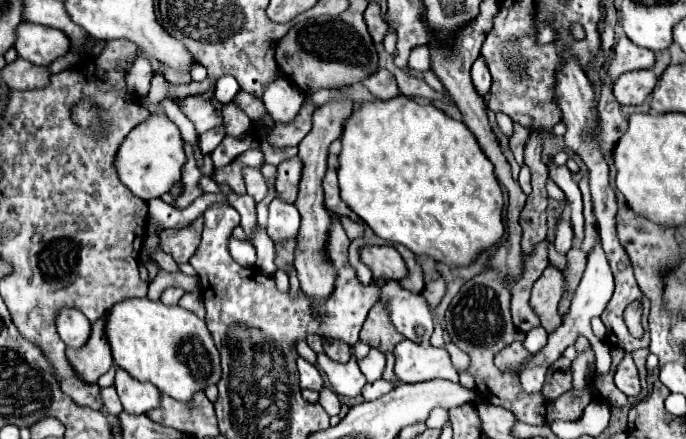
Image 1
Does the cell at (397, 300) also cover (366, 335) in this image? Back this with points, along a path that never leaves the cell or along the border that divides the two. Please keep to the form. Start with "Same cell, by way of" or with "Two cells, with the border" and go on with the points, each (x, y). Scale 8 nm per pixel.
Two cells, with the border (379, 300), (383, 300), (385, 301), (385, 303), (387, 303), (389, 310), (389, 319), (392, 321), (393, 327), (403, 336), (403, 339)

